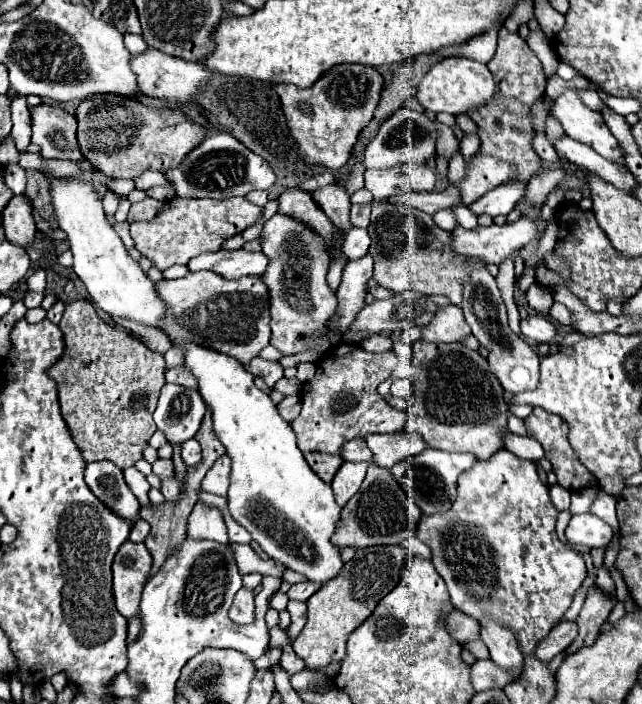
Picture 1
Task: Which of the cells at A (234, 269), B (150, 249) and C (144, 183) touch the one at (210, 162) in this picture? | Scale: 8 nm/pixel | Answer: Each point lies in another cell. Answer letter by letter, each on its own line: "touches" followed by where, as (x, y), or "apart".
A: apart
B: touches (210, 197)
C: touches (165, 177)

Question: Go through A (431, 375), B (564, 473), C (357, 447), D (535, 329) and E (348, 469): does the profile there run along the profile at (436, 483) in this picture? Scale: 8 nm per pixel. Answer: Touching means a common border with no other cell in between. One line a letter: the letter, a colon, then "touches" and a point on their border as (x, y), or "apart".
A: touches (454, 451)
B: apart
C: apart
D: apart
E: apart

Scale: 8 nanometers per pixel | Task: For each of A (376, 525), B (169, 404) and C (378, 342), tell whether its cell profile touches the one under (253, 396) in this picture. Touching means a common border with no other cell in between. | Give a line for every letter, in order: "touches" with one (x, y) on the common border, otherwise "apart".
A: touches (334, 530)
B: touches (201, 396)
C: apart

